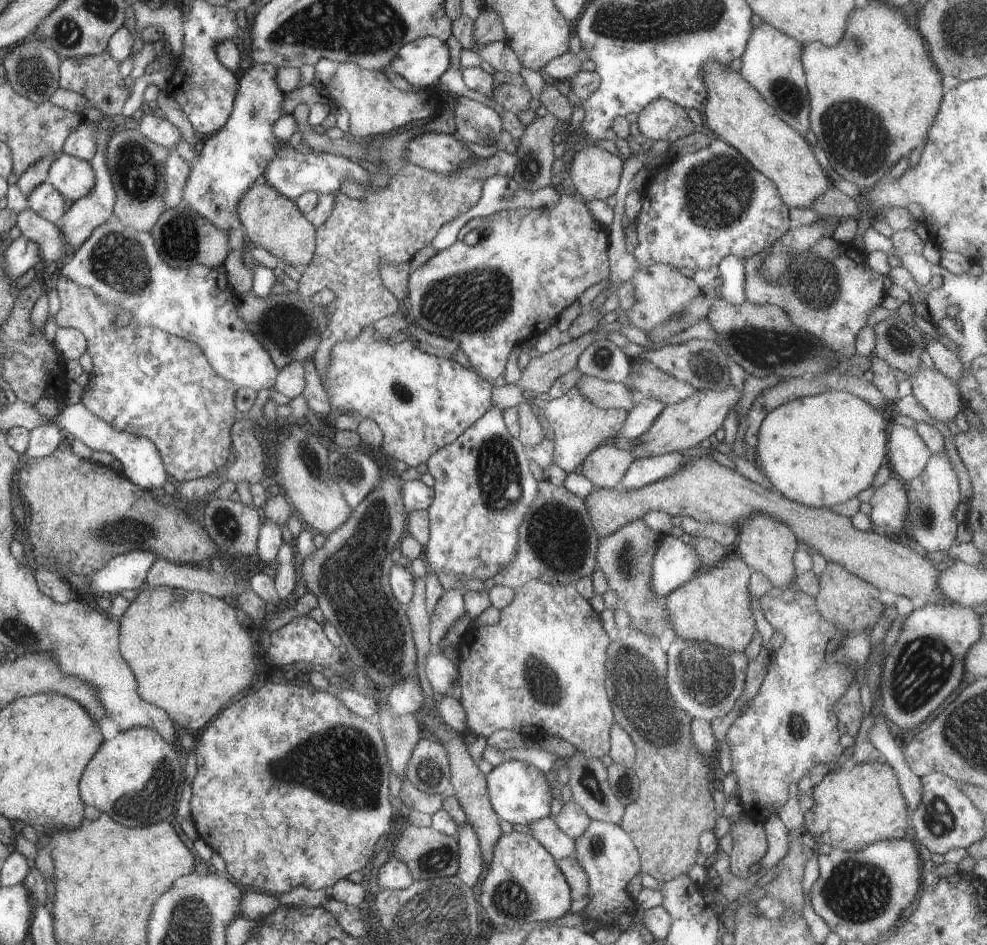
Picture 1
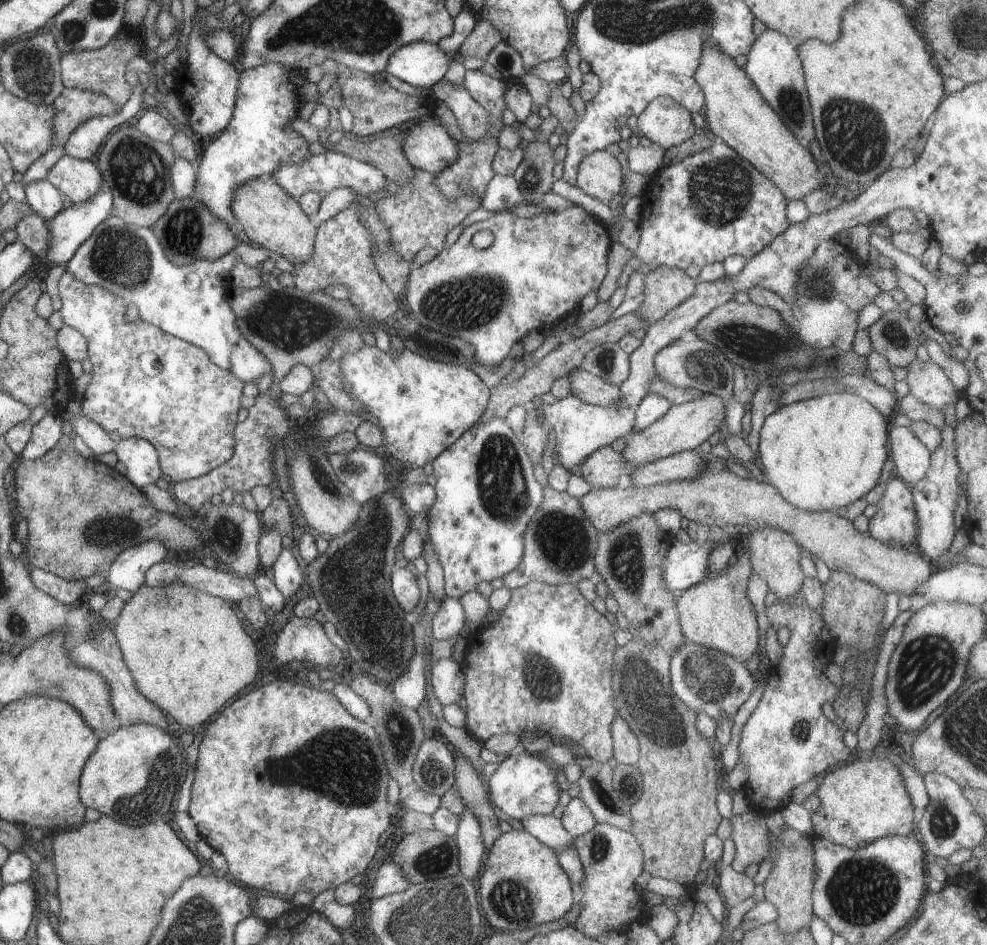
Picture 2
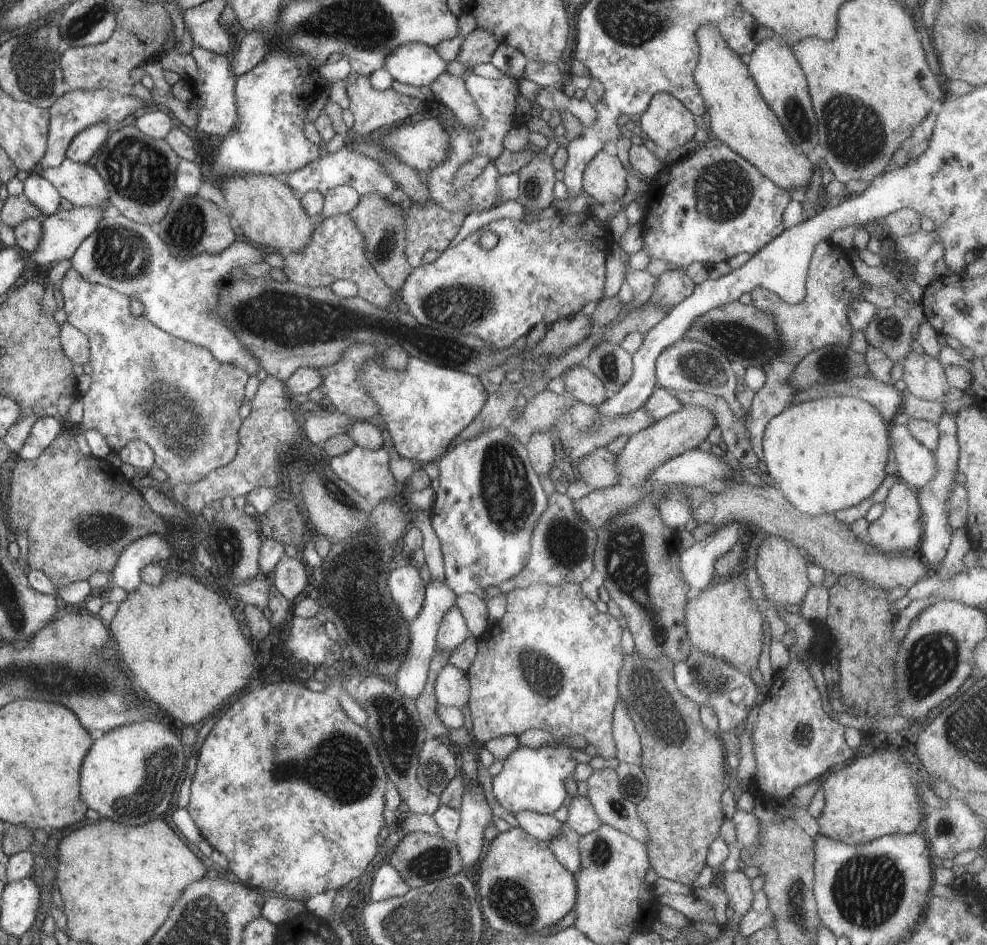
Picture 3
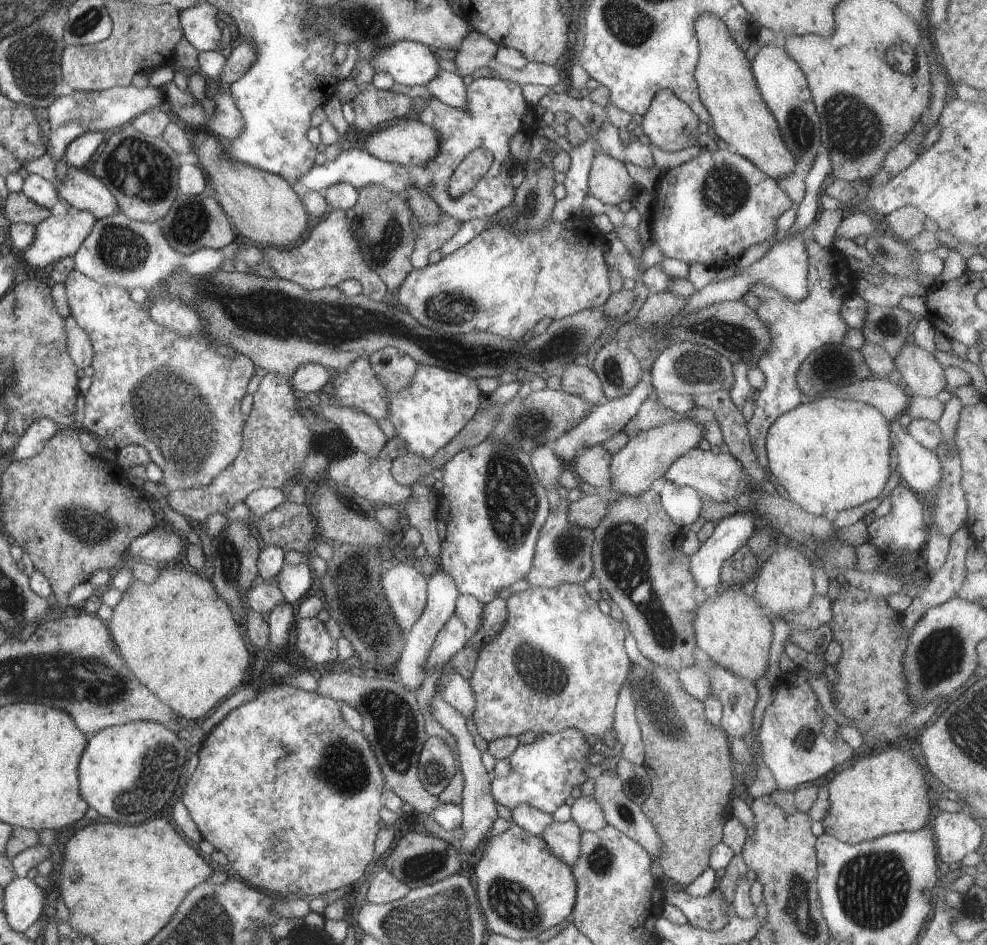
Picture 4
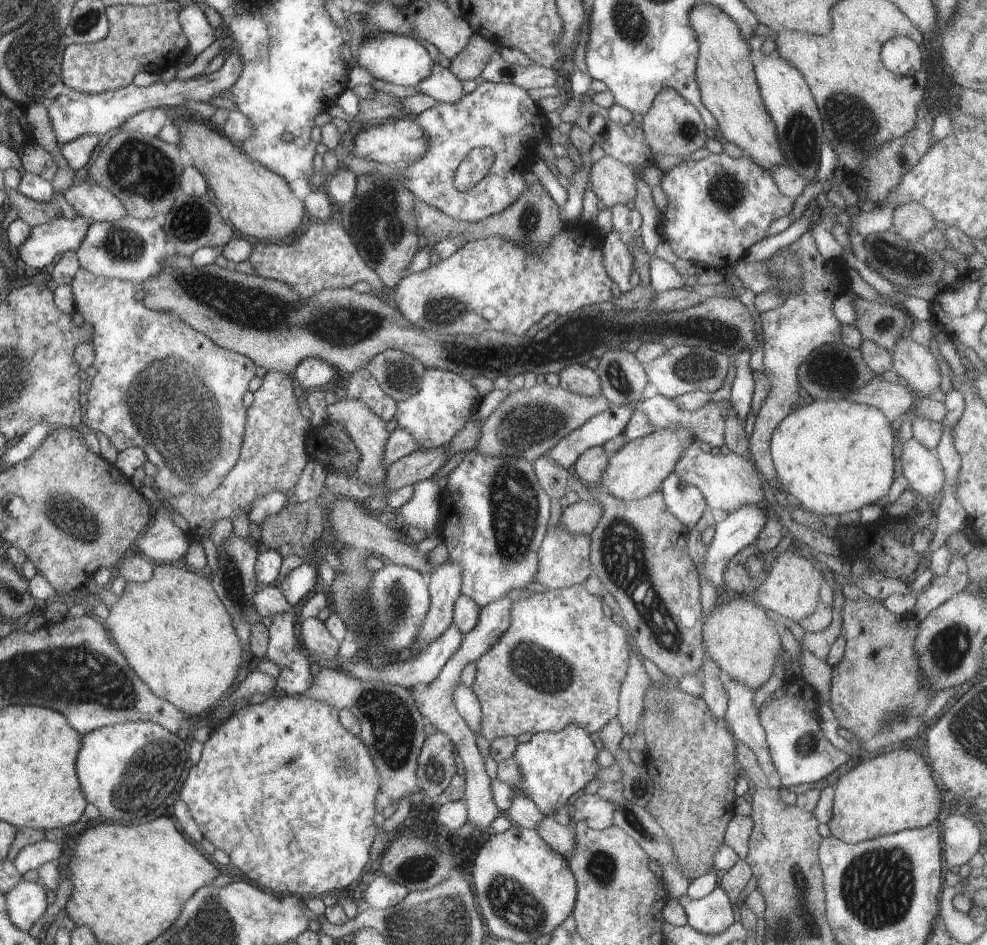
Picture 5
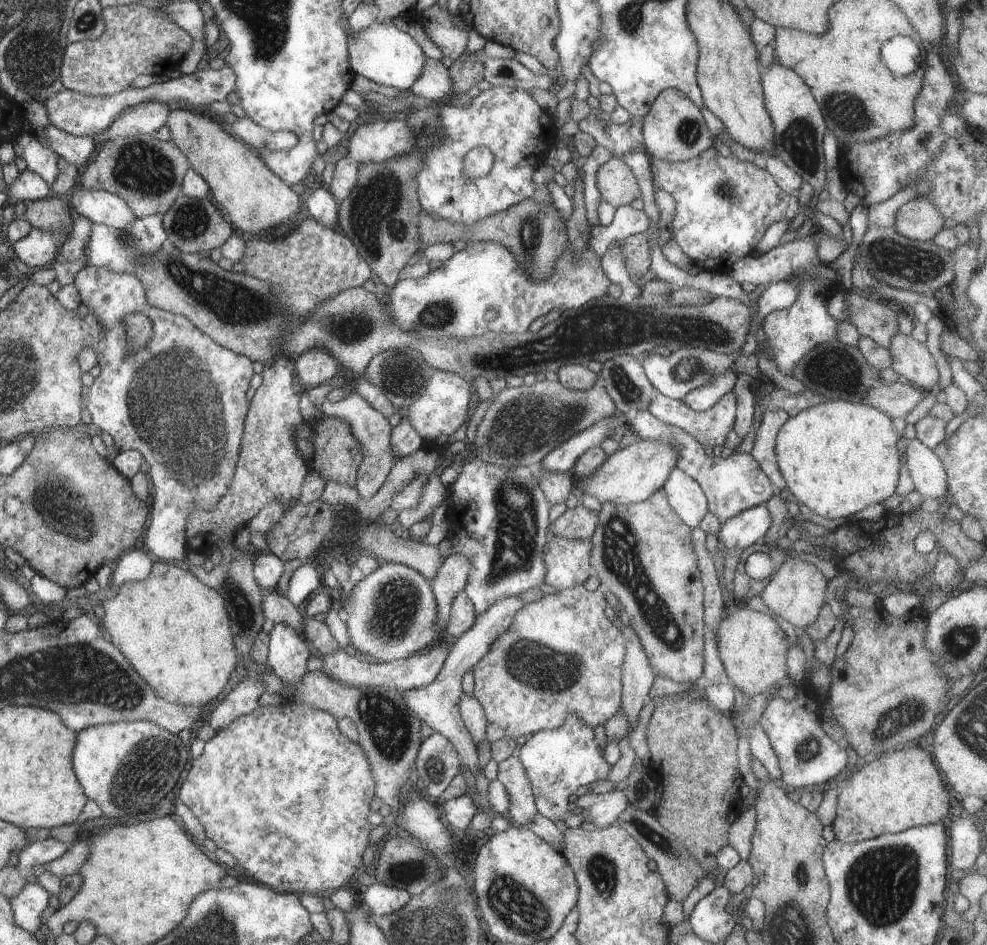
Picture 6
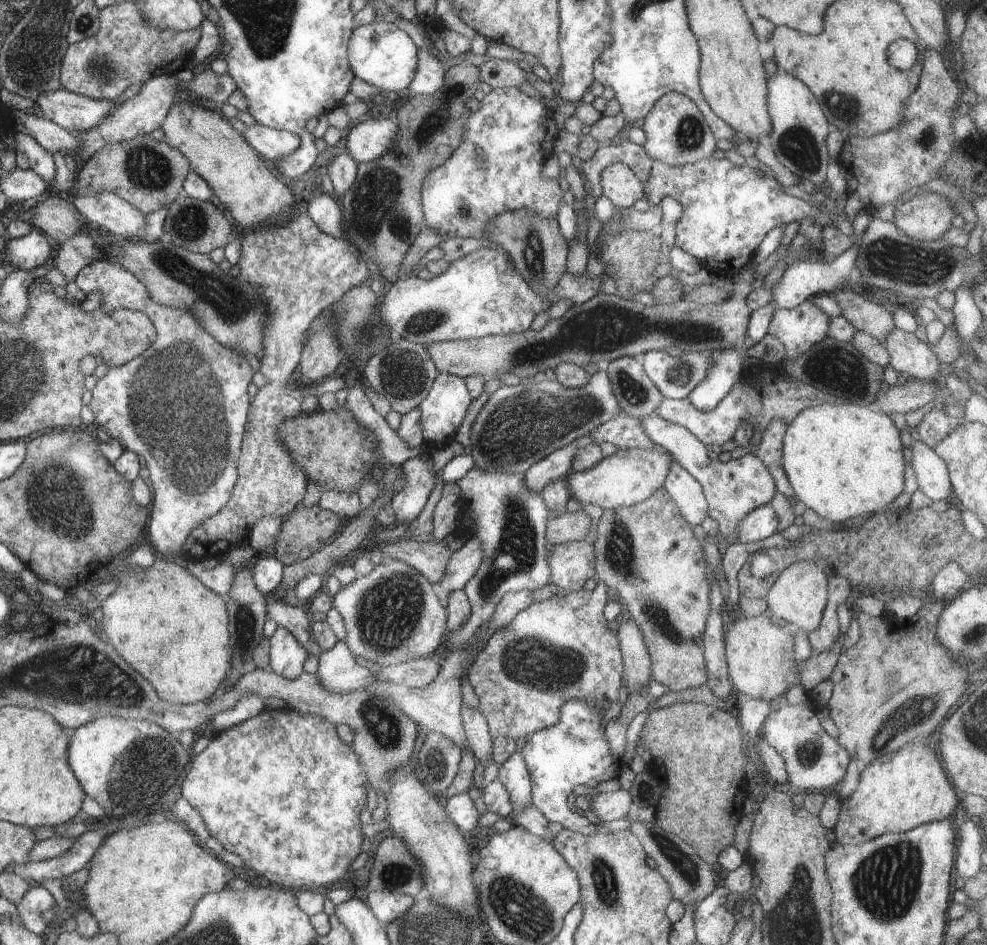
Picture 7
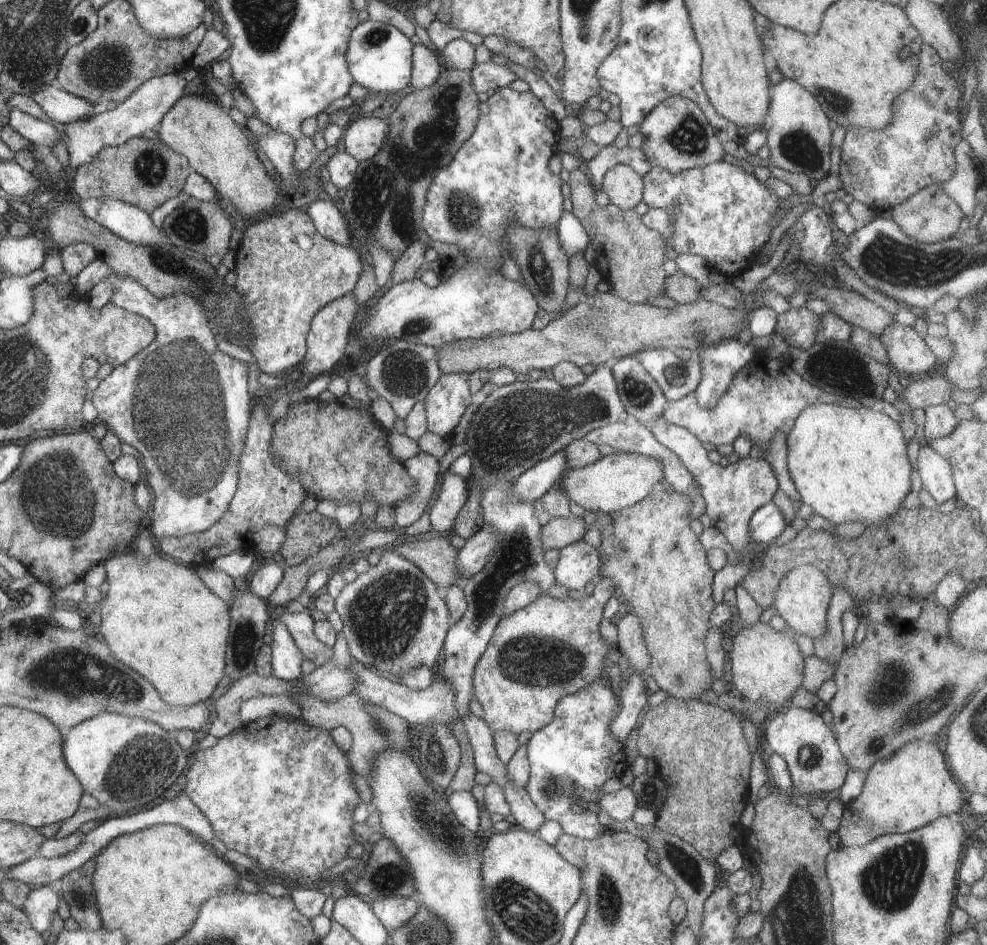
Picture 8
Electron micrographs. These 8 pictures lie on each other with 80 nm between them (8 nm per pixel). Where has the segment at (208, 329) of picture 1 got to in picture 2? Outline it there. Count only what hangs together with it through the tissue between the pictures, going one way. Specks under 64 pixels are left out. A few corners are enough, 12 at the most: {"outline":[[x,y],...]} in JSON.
{"outline":[[117,215],[67,271],[140,319],[203,348],[240,380],[271,364],[227,300],[240,243],[180,266],[151,227]]}

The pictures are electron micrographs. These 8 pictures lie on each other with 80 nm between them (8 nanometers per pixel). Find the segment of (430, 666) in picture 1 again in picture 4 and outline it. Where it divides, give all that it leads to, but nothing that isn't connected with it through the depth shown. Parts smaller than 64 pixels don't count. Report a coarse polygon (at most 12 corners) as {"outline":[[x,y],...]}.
{"outline":[[454,672],[440,680],[440,692],[464,718],[473,718],[476,699]]}

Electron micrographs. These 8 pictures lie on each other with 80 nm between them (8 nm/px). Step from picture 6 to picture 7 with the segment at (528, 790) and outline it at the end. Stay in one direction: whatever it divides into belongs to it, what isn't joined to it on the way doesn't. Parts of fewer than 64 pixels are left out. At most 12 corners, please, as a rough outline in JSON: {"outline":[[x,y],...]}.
{"outline":[[522,751],[500,765],[514,814],[532,806],[531,774]]}

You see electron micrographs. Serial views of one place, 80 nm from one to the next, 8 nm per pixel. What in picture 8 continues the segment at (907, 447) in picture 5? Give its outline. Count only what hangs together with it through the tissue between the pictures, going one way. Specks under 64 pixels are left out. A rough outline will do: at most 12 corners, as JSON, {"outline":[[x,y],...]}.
{"outline":[[920,445],[917,472],[935,504],[956,497],[953,466]]}

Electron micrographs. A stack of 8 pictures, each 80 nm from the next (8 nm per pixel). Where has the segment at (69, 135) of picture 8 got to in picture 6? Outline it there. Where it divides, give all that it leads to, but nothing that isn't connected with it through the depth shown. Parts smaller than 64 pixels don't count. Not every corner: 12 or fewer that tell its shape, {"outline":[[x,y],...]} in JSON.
{"outline":[[150,101],[124,111],[96,142],[155,134],[168,105]]}

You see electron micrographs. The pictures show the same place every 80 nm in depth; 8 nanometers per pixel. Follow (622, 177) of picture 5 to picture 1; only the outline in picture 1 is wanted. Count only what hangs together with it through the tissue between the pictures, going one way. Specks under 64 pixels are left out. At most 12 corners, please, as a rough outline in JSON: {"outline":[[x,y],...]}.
{"outline":[[601,147],[571,162],[570,184],[584,200],[615,194],[625,162]]}

